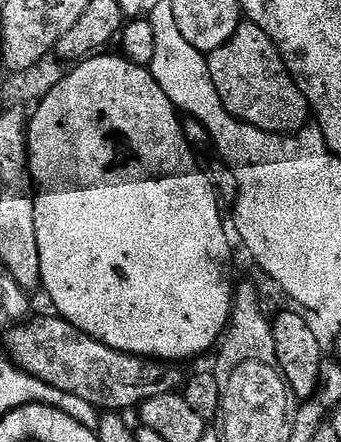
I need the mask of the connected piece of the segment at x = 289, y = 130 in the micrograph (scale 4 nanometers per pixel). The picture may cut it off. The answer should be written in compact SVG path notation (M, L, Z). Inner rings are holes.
M250 21L240 22L235 36L224 47L210 52L209 59L211 80L219 104L231 114L232 119L271 137L294 136L308 126L307 101L287 72L275 43L258 25Z

